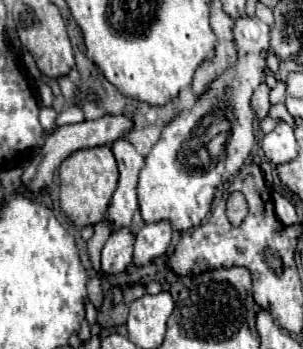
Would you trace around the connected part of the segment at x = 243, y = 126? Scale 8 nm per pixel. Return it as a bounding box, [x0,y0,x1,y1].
[137,16,269,232]

